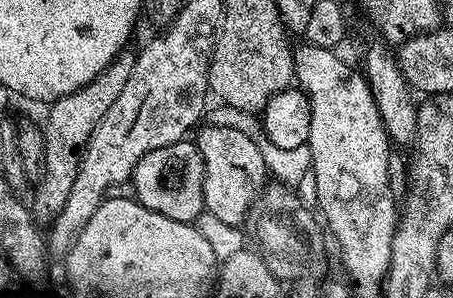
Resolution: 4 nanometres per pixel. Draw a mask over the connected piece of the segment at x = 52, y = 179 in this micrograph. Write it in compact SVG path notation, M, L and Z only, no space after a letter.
M122 49L120 53L91 81L87 81L81 89L75 89L75 93L67 93L63 97L53 100L48 104L49 116L43 122L46 145L46 163L41 178L36 180L31 198L31 206L34 216L41 221L52 220L67 201L67 193L71 193L71 185L75 185L75 177L79 173L81 154L85 152L87 141L91 141L91 133L103 121L107 109L119 93L123 93L127 80L131 77L131 69L135 69L136 54L129 49Z

